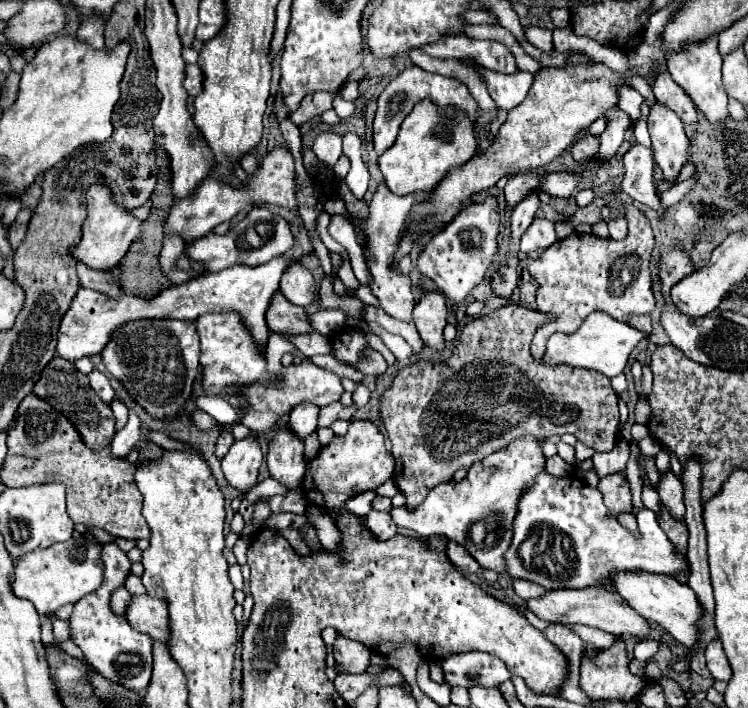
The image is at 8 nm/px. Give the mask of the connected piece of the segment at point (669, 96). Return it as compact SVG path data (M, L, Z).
M664 72L664 76L660 76L654 82L654 96L658 102L666 104L668 108L672 108L680 120L684 124L696 124L696 106L692 104L692 98L672 80L672 76L668 72Z

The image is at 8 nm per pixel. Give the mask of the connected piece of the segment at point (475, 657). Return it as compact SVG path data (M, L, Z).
M464 652L452 654L442 660L444 678L450 686L500 686L510 680L512 674L498 660L484 652Z

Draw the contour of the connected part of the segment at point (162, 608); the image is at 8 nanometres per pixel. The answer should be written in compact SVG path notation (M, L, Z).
M148 594L134 596L132 604L128 606L126 620L134 630L148 634L152 640L168 640L168 606L164 600L152 598Z

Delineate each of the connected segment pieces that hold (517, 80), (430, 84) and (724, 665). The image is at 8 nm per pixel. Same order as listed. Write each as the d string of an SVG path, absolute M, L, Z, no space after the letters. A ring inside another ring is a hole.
M462 58L462 62L468 62L476 68L478 76L486 84L486 88L498 108L512 110L514 106L518 106L526 98L526 92L532 86L534 76L530 72L518 70L514 74L502 74L502 72L492 72L492 70L484 68L474 58Z
M410 66L406 68L402 74L398 74L398 78L394 78L386 88L384 92L380 94L378 98L378 110L376 110L376 118L374 118L374 150L376 154L384 154L396 140L398 136L398 128L402 124L402 120L410 114L410 110L414 108L416 102L424 100L424 98L430 98L432 102L440 104L440 106L446 106L446 104L456 104L460 108L464 108L472 120L476 120L476 110L478 110L478 104L476 100L470 96L468 88L464 84L460 84L458 80L452 80L452 78L446 78L446 76L438 76L438 74L430 74L430 72L424 72L422 68L418 66Z
M718 638L712 640L712 644L708 644L708 648L706 648L706 666L708 666L714 680L726 680L728 682L732 678L730 662L728 662L724 648L722 648L722 642Z

